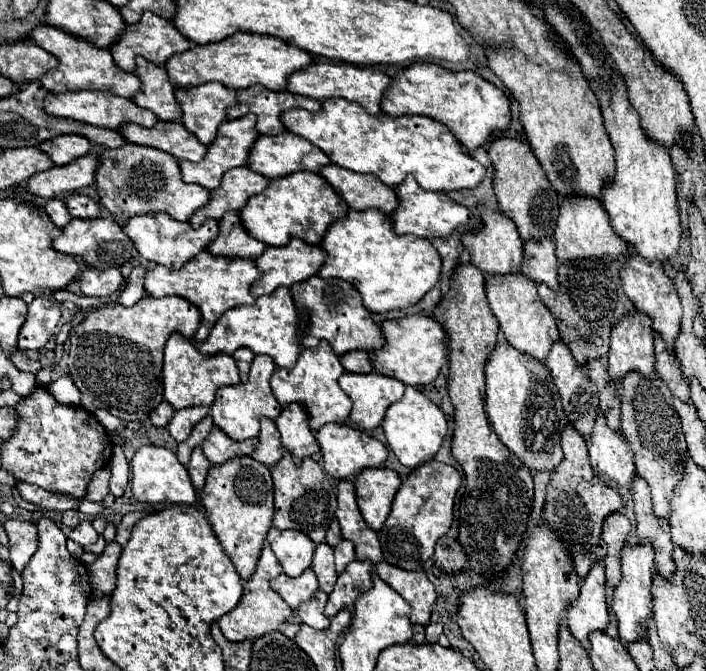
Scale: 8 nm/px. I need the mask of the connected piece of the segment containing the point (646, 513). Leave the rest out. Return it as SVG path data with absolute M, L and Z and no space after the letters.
M640 475L632 479L632 497L634 497L634 511L636 511L636 521L638 521L638 541L652 541L654 547L654 563L658 573L664 577L672 577L674 565L672 565L672 541L668 533L668 519L660 519L652 511L650 503L650 489Z

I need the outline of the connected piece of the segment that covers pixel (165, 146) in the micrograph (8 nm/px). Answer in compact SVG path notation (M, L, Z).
M158 121L150 129L130 123L130 125L118 127L118 131L128 143L160 149L160 151L176 157L178 161L182 161L182 159L200 161L206 153L206 147L200 141L196 141L196 137L192 133L188 133L184 129L184 125L180 125L180 123Z

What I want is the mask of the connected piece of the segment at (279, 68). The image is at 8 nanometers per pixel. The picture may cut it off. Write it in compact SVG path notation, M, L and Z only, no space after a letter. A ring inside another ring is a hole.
M236 33L218 43L194 45L190 51L172 55L164 69L168 69L170 81L176 87L194 87L208 81L218 81L228 89L240 91L250 85L264 85L272 91L286 91L286 81L294 71L310 65L312 57L302 49L296 49L270 35L248 35Z

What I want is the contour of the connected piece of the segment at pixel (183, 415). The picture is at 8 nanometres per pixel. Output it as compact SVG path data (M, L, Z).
M188 407L188 409L180 409L174 413L170 425L166 427L170 431L170 435L174 437L174 441L182 443L188 439L192 427L196 423L200 423L204 417L208 415L208 407Z

